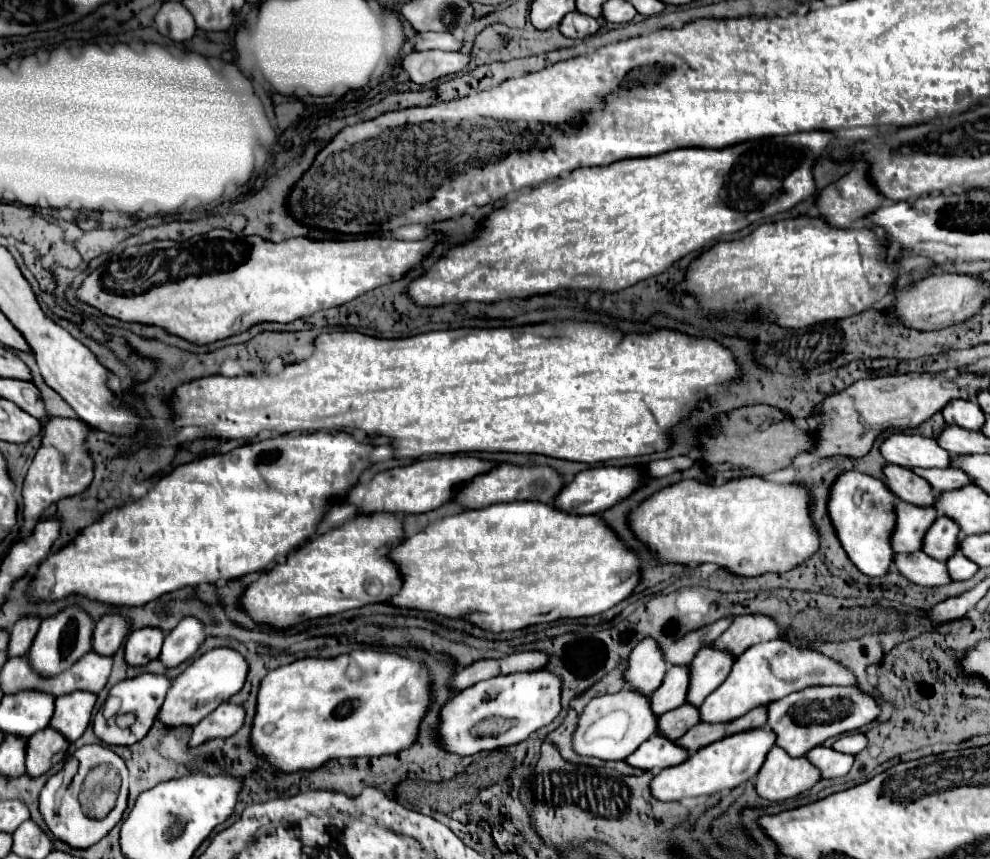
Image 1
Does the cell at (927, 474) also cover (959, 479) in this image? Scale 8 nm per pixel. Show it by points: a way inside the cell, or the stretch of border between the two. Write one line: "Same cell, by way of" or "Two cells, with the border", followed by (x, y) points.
Same cell, by way of (947, 477)

